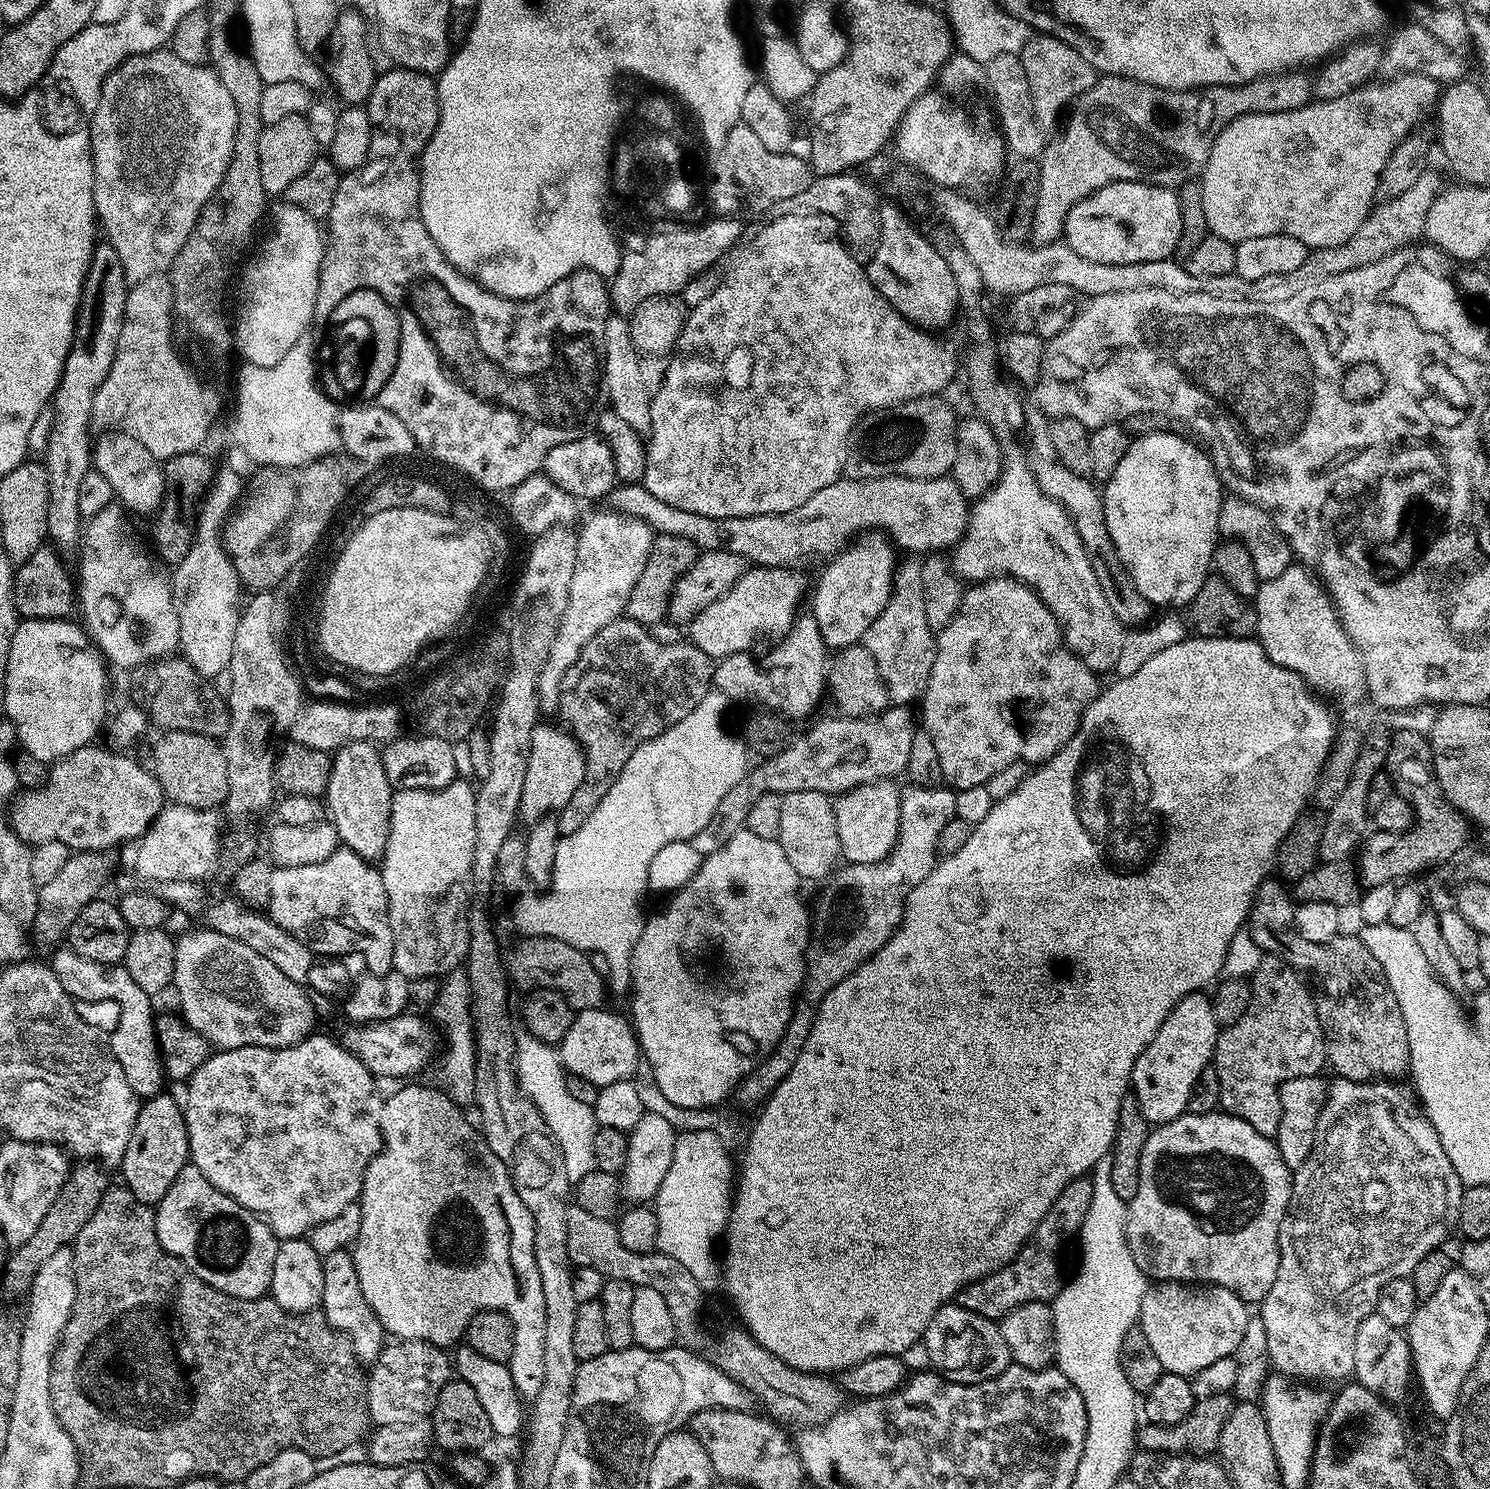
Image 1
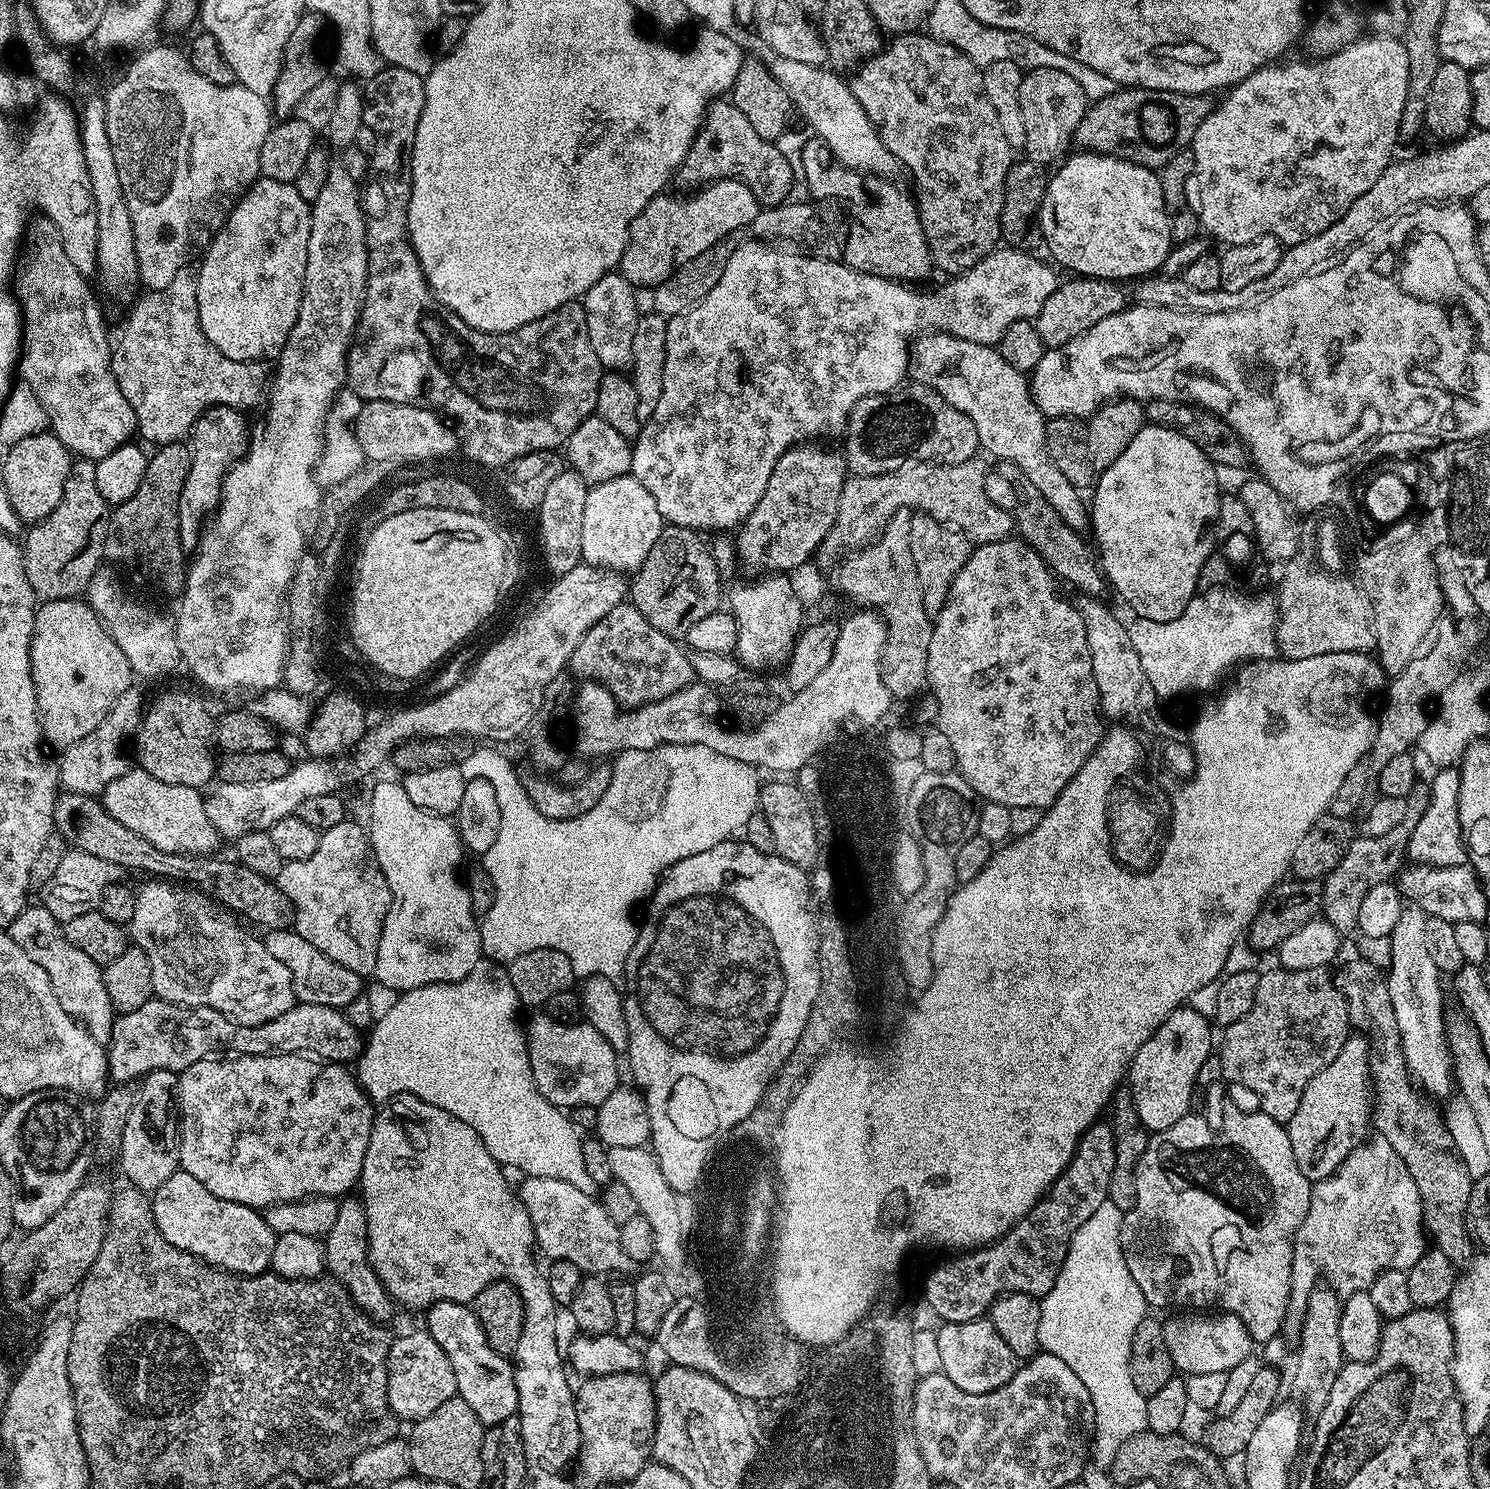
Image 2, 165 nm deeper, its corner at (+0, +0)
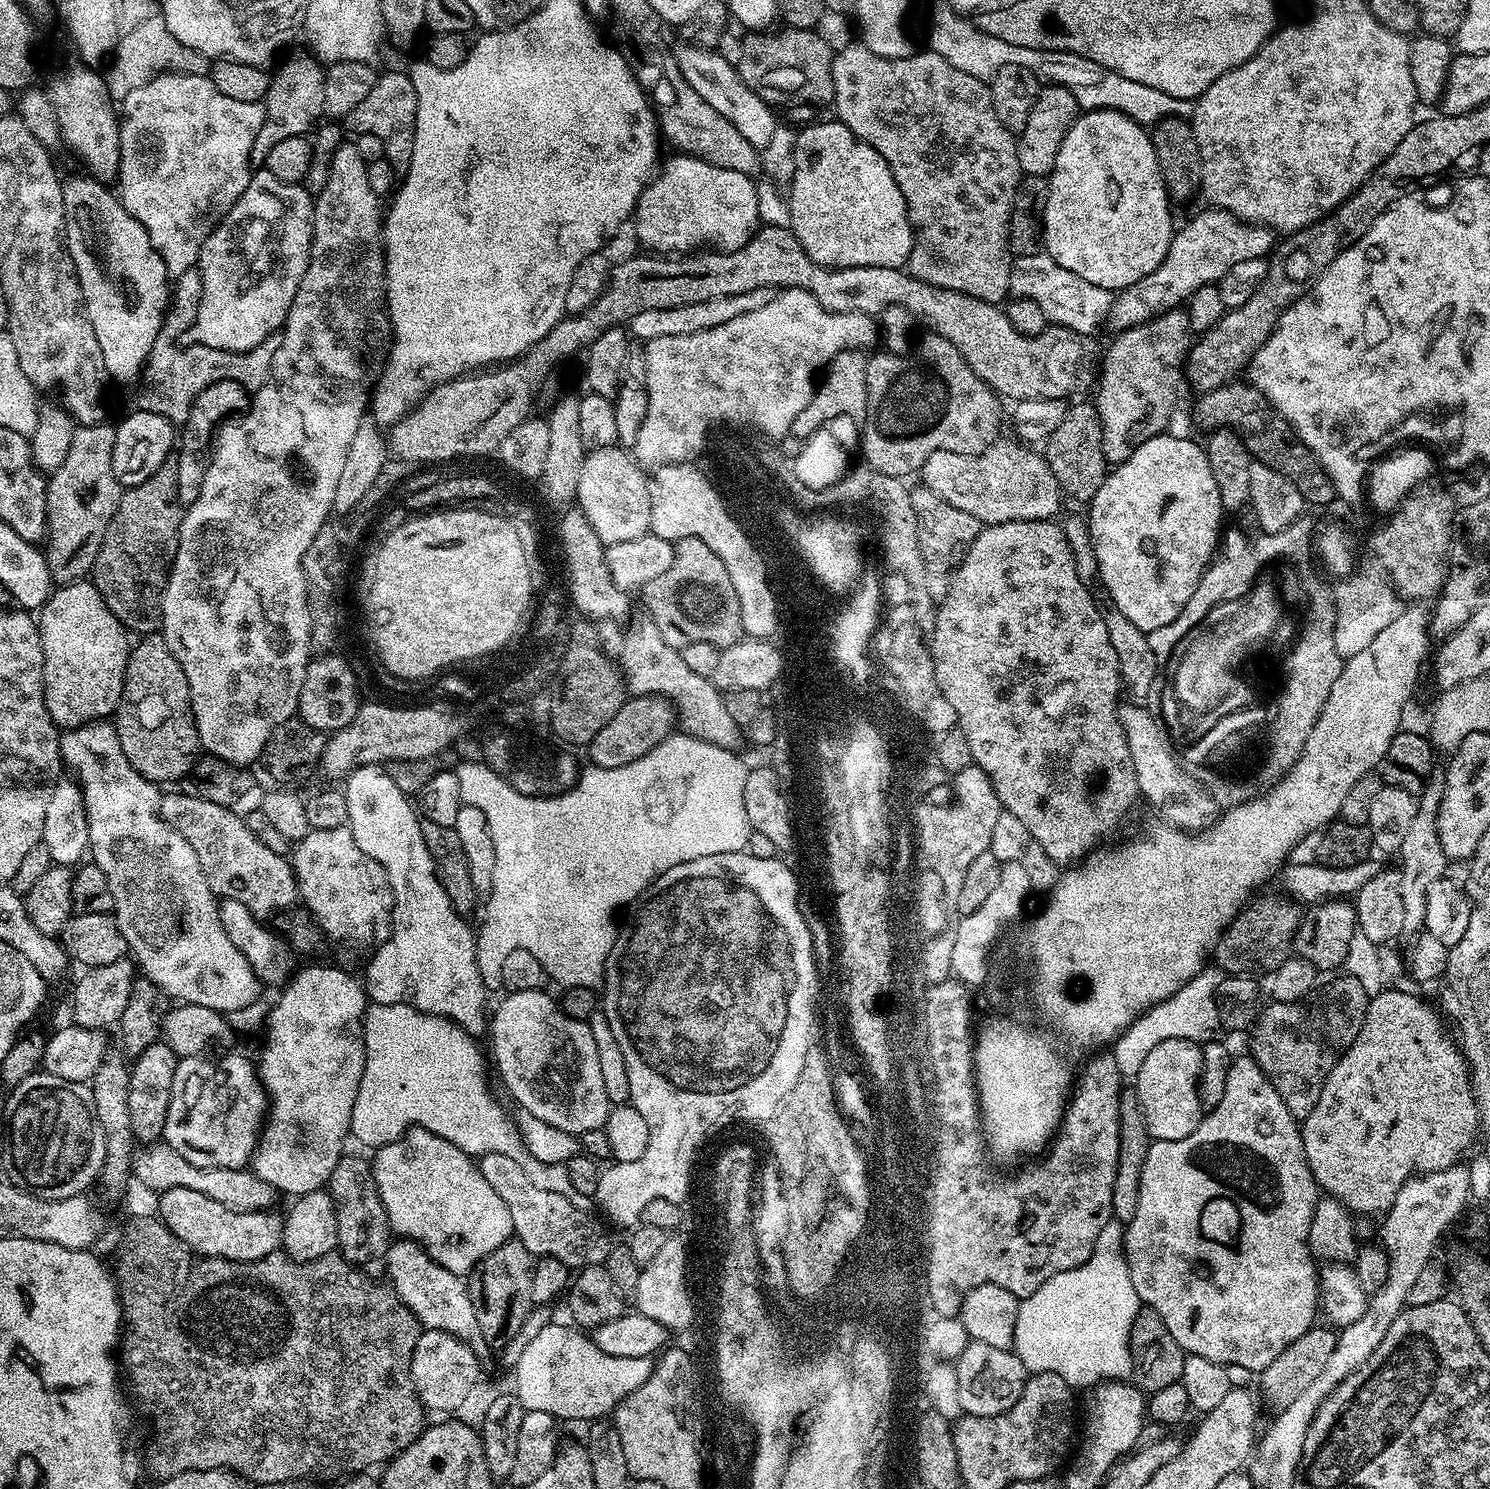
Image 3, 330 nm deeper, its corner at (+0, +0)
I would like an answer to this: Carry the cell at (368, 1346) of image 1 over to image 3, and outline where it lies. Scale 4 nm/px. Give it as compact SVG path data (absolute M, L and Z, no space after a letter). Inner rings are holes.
M341 1156L338 1166L334 1166L334 1174L330 1174L326 1190L332 1196L338 1218L339 1255L368 1276L383 1277L388 1270L388 1247L392 1245L394 1233L380 1201L371 1163L360 1156Z

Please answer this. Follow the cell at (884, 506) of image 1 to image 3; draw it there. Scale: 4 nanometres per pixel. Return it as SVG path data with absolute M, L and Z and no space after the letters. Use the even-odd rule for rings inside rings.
M1001 438L982 454L973 456L954 454L954 450L934 450L919 470L919 475L924 476L923 487L934 490L938 498L946 498L950 506L974 514L984 526L1011 520L1053 519L1062 501L1058 482L1039 451L1015 443Z

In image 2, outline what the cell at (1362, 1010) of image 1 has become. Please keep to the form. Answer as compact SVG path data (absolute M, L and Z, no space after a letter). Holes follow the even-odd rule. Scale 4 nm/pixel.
M1363 958L1355 959L1356 960L1350 961L1349 964L1341 970L1340 976L1338 972L1338 983L1340 989L1342 990L1342 994L1348 1003L1349 1025L1351 1025L1351 1027L1355 1029L1359 1035L1362 1035L1368 1039L1368 1075L1370 1077L1370 1088L1374 1093L1375 1103L1376 1100L1378 1103L1380 1103L1377 1108L1376 1105L1374 1108L1375 1131L1379 1133L1379 1135L1384 1136L1386 1138L1386 1142L1390 1142L1390 1146L1394 1146L1394 1154L1398 1154L1398 1158L1402 1158L1402 1162L1406 1162L1406 1170L1410 1170L1410 1178L1414 1178L1414 1186L1418 1186L1418 1194L1422 1198L1424 1230L1425 1233L1427 1233L1427 1235L1430 1237L1431 1243L1438 1250L1442 1250L1442 1254L1446 1254L1446 1258L1450 1258L1453 1264L1457 1266L1467 1265L1474 1255L1474 1245L1472 1243L1472 1239L1470 1239L1468 1236L1468 1231L1466 1230L1466 1210L1468 1209L1468 1203L1470 1202L1470 1190L1472 1189L1472 1181L1474 1178L1466 1170L1466 1162L1462 1162L1460 1160L1460 1155L1456 1152L1456 1147L1454 1146L1454 1138L1450 1134L1450 1130L1447 1128L1445 1121L1441 1119L1441 1117L1439 1120L1439 1118L1436 1117L1426 1105L1424 1105L1423 1098L1425 1099L1425 1097L1422 1095L1421 1089L1414 1083L1411 1073L1408 1072L1406 1058L1403 1056L1402 1038L1399 1036L1398 1023L1394 1016L1393 1003L1390 1002L1390 995L1387 989L1387 982L1385 980L1385 973L1381 971L1381 969L1377 968L1375 964L1372 964L1369 960L1365 960Z

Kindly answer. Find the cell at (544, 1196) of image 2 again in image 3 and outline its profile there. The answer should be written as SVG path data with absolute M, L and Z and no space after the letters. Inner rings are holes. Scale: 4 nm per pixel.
M486 1154L479 1157L478 1163L482 1178L486 1178L486 1182L490 1182L490 1187L496 1191L498 1198L502 1198L502 1202L506 1202L506 1210L510 1210L510 1222L515 1239L520 1240L522 1246L526 1246L526 1250L530 1250L533 1256L558 1258L558 1262L562 1262L570 1270L588 1268L592 1264L603 1265L604 1259L608 1257L610 1241L608 1241L607 1234L604 1233L603 1226L590 1213L583 1212L578 1205L572 1204L576 1202L569 1197L534 1186L532 1179L524 1172L523 1163L506 1154Z

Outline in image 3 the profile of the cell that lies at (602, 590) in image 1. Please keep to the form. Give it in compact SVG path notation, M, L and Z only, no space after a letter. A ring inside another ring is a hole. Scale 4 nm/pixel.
M619 446L595 448L585 455L582 462L582 474L578 477L578 490L575 503L586 514L590 526L598 533L598 538L606 546L618 542L630 542L645 535L650 529L650 494L648 493L649 477L644 476L645 469L638 463L631 451Z

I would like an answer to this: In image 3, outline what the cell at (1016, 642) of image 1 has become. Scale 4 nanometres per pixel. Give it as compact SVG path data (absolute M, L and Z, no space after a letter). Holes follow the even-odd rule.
M1055 519L1011 520L981 527L978 538L974 538L964 561L952 576L946 598L939 601L934 630L930 634L930 647L936 691L955 707L958 727L962 734L966 734L966 742L970 745L972 763L986 770L986 778L990 778L994 794L998 794L1001 809L1014 814L1014 818L1021 822L1026 822L1029 837L1038 846L1042 846L1042 850L1046 850L1046 854L1058 866L1068 866L1083 860L1097 845L1107 841L1104 839L1127 818L1128 811L1135 806L1140 787L1134 774L1134 762L1130 762L1126 730L1122 730L1120 721L1122 681L1118 654L1114 654L1114 646L1110 646L1106 622L1102 622L1102 614L1092 593L1088 591L1082 578L1078 578L1074 554L1066 542L1063 527Z

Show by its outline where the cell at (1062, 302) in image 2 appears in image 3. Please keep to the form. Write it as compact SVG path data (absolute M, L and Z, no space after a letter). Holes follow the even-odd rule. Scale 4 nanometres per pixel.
M1208 206L1205 209L1205 212L1198 213L1193 220L1175 229L1166 258L1154 274L1146 274L1146 278L1123 289L1113 299L1106 321L1107 327L1113 328L1113 333L1119 334L1145 324L1161 312L1179 309L1194 294L1194 290L1216 284L1224 277L1226 270L1242 262L1265 259L1273 251L1272 229L1260 224L1248 224L1221 208Z

